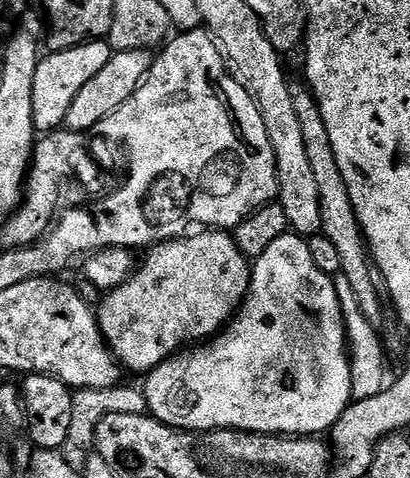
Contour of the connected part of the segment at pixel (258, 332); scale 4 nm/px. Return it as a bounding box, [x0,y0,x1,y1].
[144,232,352,436]

